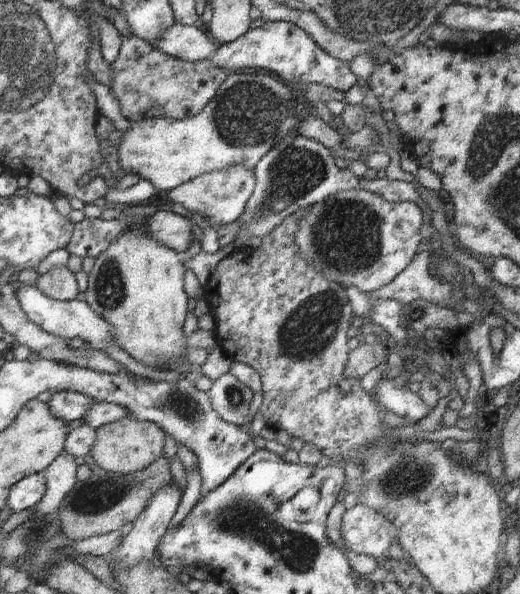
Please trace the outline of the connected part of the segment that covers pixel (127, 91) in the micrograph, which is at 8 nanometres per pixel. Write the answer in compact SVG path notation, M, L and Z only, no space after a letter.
M120 36L121 50L117 60L111 63L111 92L119 100L121 115L131 123L143 119L171 118L180 120L199 114L215 96L219 86L226 80L228 73L221 70L211 60L185 62L173 56L167 56L156 50L152 44L139 40L137 36Z

